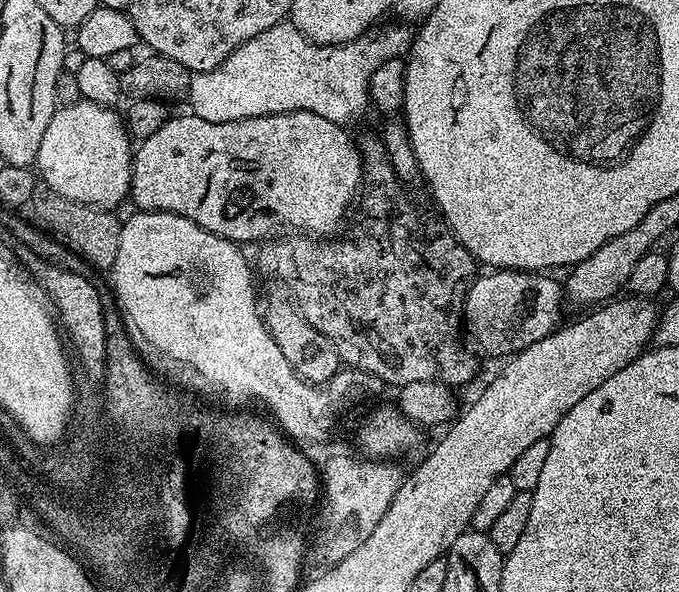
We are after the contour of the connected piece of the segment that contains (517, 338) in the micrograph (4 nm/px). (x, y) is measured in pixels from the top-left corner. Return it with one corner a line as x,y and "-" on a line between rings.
488,270
483,274
477,275
472,283
468,286
468,293
464,296
464,310
462,313
462,324
470,335
476,339
476,344
484,352
489,352
492,356
504,356
503,358
511,357
513,354
522,351
526,346
530,346
534,342
538,342
542,338
546,338
551,332
555,332
560,320
560,296
562,300
562,284
558,279
555,280
555,275
545,274
544,272
518,272
515,270

